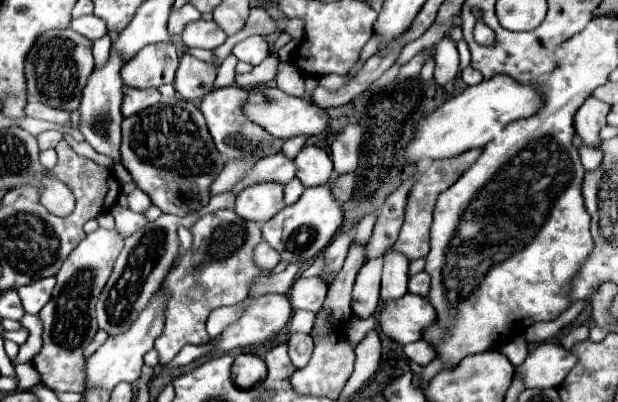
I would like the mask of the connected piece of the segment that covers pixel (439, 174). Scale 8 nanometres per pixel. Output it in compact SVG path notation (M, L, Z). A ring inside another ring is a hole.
M483 148L477 150L467 150L467 154L459 154L455 158L445 158L445 160L433 160L433 164L421 172L409 192L409 200L407 200L407 210L405 210L405 224L399 232L397 242L391 246L391 250L397 250L401 254L405 254L409 262L423 258L429 254L429 228L431 228L431 220L433 220L433 208L435 208L435 200L437 196L447 190L451 184L457 182L457 178L479 158L479 154L483 152Z

